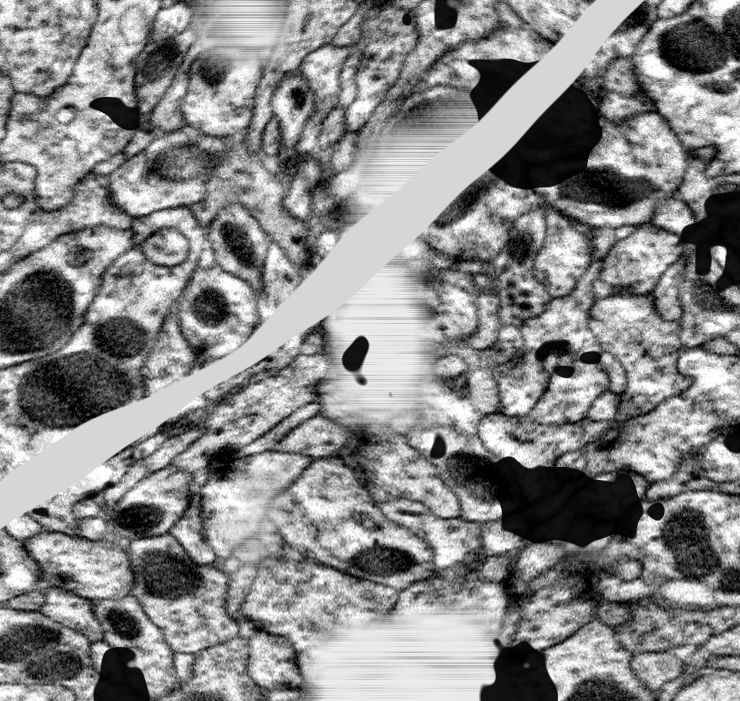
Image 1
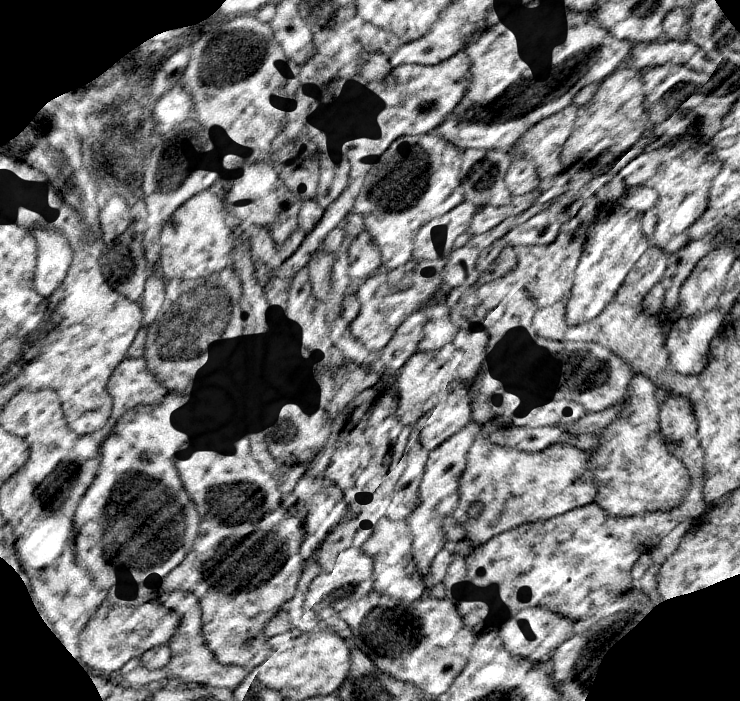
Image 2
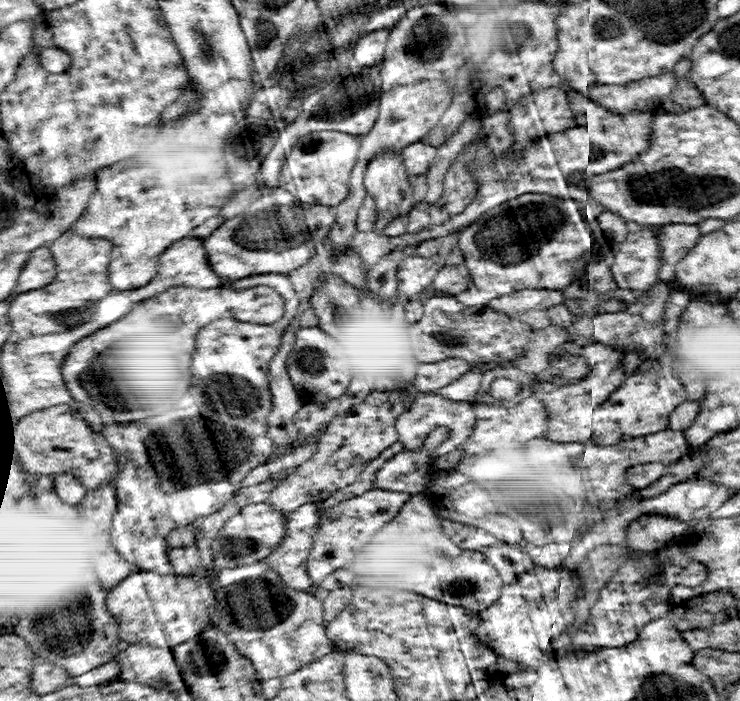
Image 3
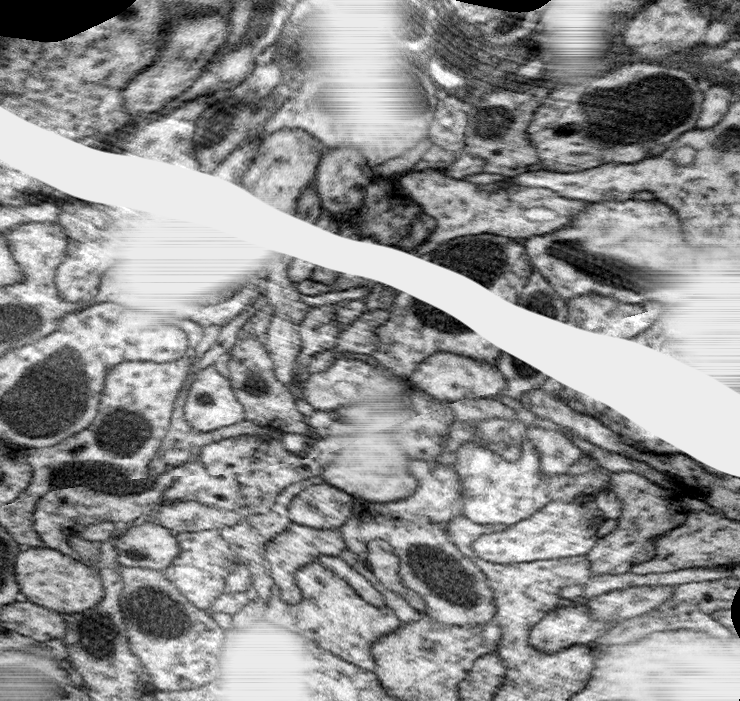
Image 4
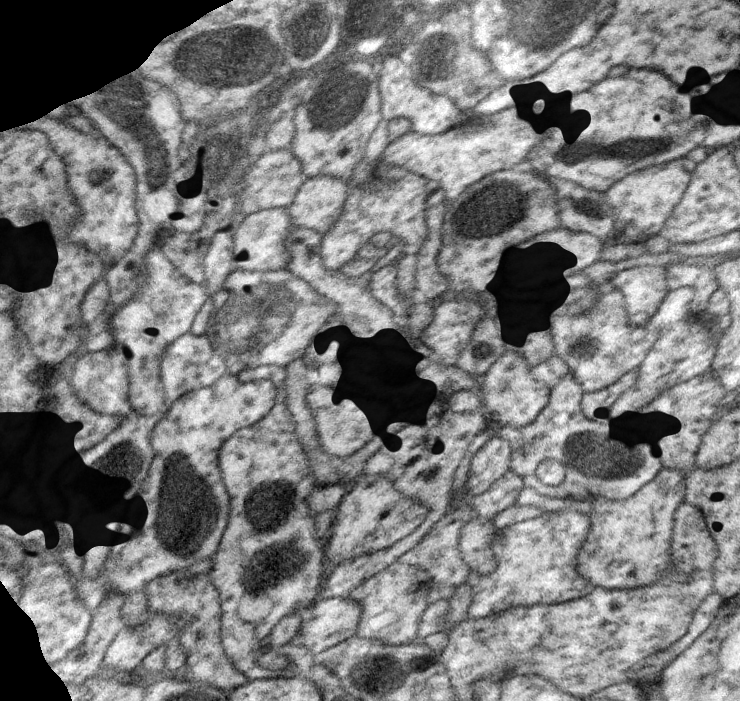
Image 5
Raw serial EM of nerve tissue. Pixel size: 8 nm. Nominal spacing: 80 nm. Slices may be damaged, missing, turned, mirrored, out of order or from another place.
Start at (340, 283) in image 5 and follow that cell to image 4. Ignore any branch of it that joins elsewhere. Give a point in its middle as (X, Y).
(283, 345)

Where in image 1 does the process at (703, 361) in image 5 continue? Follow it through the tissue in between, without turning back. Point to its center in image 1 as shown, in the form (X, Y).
(580, 378)

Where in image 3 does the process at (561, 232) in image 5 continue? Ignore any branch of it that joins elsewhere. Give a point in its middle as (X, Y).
(525, 301)

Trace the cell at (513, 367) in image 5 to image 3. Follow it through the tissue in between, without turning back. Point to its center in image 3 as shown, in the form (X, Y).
(435, 411)

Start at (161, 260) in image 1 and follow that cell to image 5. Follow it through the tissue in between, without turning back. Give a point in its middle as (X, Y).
(183, 508)

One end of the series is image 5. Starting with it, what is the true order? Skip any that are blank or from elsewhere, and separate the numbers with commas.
5, 4, 2, 3, 1

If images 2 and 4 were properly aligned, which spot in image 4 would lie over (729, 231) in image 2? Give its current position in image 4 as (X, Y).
(656, 586)

